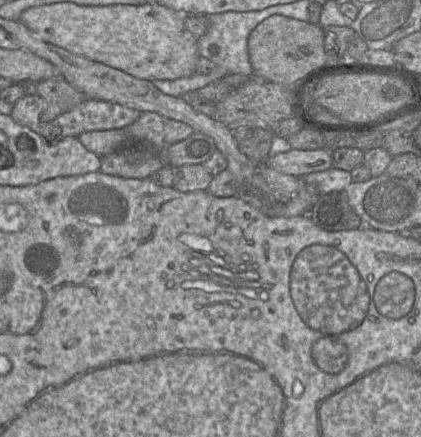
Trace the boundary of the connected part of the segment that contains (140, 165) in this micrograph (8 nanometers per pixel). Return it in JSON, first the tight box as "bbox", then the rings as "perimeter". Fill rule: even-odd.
{"bbox":[99,112,194,178],"perimeter":[[[142,112],[130,125],[124,127],[129,143],[122,148],[101,156],[99,171],[104,174],[123,178],[148,178],[151,174],[168,166],[165,152],[171,145],[188,138],[194,129],[175,119],[167,118],[155,112]]]}

